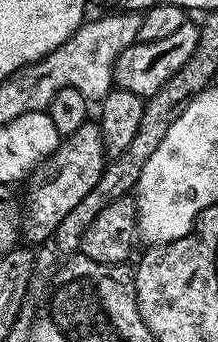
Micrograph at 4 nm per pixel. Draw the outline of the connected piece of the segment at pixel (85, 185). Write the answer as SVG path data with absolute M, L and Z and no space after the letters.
M87 121L80 125L80 129L65 136L59 142L57 149L51 153L50 158L43 159L41 167L35 167L30 172L24 183L26 203L24 199L24 214L20 219L21 234L28 242L34 243L30 245L41 245L56 229L56 225L60 225L60 221L64 221L64 217L68 217L68 213L72 213L72 209L77 203L84 201L84 197L88 197L88 193L92 193L92 185L96 185L96 181L100 181L100 173L107 165L106 158L102 130L98 128L97 122Z

